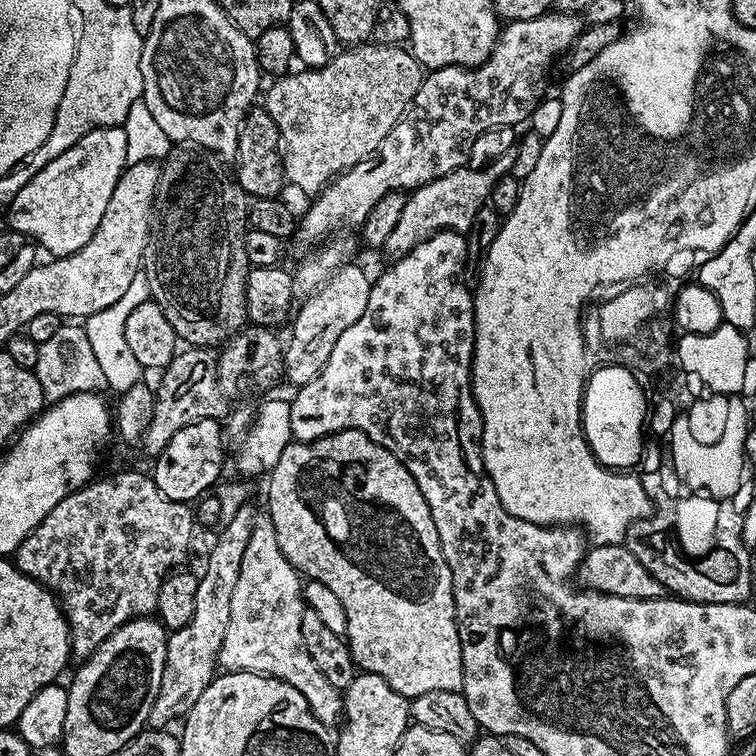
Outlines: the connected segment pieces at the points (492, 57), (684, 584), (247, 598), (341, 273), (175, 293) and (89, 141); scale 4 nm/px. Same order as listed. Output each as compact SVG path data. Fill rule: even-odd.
M549 11L546 16L533 20L514 20L503 25L501 34L491 54L476 68L434 68L421 79L418 94L414 94L408 111L392 127L390 134L382 138L373 155L360 160L354 167L345 168L331 184L325 184L316 200L308 208L305 216L301 215L294 240L300 244L316 246L329 234L339 233L347 224L363 225L364 220L374 210L378 198L386 198L391 192L407 193L424 184L434 182L454 170L465 167L470 158L470 146L474 146L478 134L498 126L520 126L520 123L532 112L532 107L540 100L540 88L532 84L532 68L548 68L555 56L563 57L580 36L582 20L571 12Z
M652 522L632 524L628 527L626 547L673 597L691 600L693 604L742 604L749 599L747 596L752 592L752 556L744 540L728 536L728 540L724 540L724 548L720 548L720 552L712 552L704 564L684 564L672 548L668 548L668 552L652 552L652 534L657 530L657 525Z
M260 514L253 519L250 542L246 554L242 554L242 570L238 570L238 582L234 586L234 598L230 598L230 626L226 626L226 638L222 638L219 667L224 672L257 672L263 676L274 676L294 686L310 706L310 710L322 723L335 725L341 719L344 702L341 689L330 686L322 678L322 670L314 666L314 658L306 654L302 646L302 614L305 610L302 577L294 565L287 560L278 546L278 534L274 534L272 519Z
M353 262L328 277L311 296L303 297L304 305L297 307L291 321L292 337L286 340L284 348L284 375L292 386L299 386L318 378L322 366L326 366L326 358L330 358L330 350L334 350L334 342L338 337L362 318L362 310L366 310L366 302L370 302L370 290L373 281Z
M195 146L173 147L164 157L156 187L154 239L142 261L142 270L150 286L150 299L161 307L177 337L185 345L209 350L223 346L249 323L246 288L250 261L244 234L249 229L250 197L236 183L229 169L228 172L224 169L224 164L216 153Z
M123 127L118 128L95 128L90 130L66 154L58 154L54 162L50 162L26 186L16 189L16 197L8 203L6 215L8 215L7 227L13 232L20 232L29 241L35 242L41 249L48 251L49 257L69 256L90 238L94 238L94 230L98 230L98 222L102 222L102 214L106 214L106 206L114 195L114 186L118 186L118 178L128 167L126 162L126 134Z

